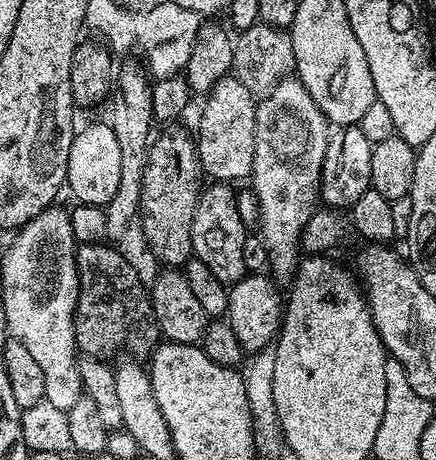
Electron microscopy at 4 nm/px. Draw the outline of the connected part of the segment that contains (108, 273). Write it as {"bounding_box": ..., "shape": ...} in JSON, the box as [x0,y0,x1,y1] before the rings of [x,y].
{"bounding_box":[73,241,159,360],"shape":[[[102,241],[83,243],[77,248],[79,297],[73,324],[78,352],[85,357],[108,360],[112,351],[126,347],[126,352],[134,356],[148,356],[159,342],[159,332],[146,284],[139,281],[121,250],[108,245],[113,246]]]}

